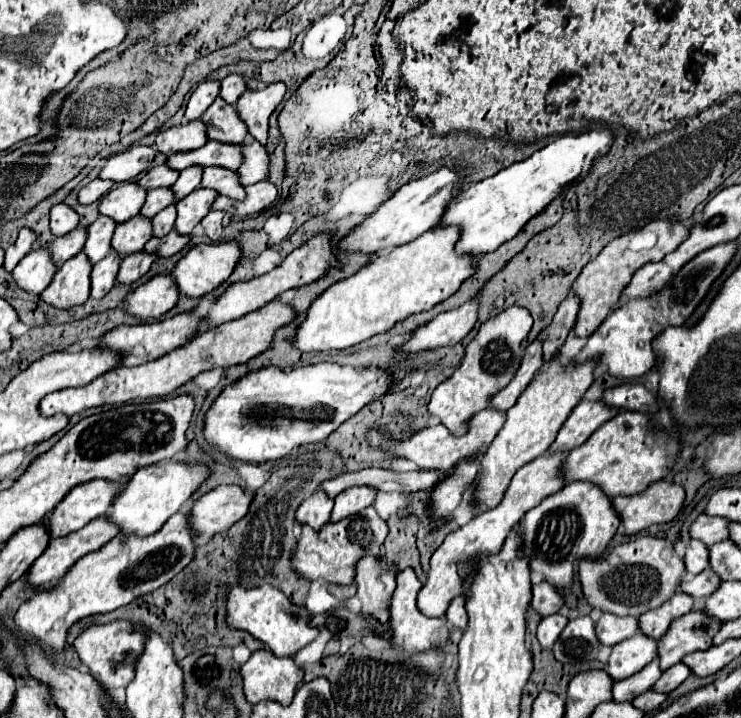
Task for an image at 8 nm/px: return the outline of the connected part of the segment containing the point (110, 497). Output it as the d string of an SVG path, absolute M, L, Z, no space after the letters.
M90 480L66 494L66 498L44 518L50 526L50 538L68 536L80 530L94 518L106 514L110 504L122 492L120 486L108 480Z

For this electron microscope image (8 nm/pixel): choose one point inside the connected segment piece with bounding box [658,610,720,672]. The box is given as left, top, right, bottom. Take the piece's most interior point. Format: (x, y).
(693, 632)

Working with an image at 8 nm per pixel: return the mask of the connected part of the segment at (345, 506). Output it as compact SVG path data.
M364 486L344 490L334 500L334 510L332 510L330 522L340 522L342 518L358 514L360 510L368 508L374 502L374 498L376 498L376 490L370 490L370 488L364 488Z

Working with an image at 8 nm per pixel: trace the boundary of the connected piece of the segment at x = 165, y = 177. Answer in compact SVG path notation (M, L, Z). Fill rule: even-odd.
M162 164L162 166L156 166L150 172L138 176L136 182L144 190L154 190L154 188L168 188L168 186L172 186L174 178L178 178L178 174L174 174L174 170L166 170L166 164Z

